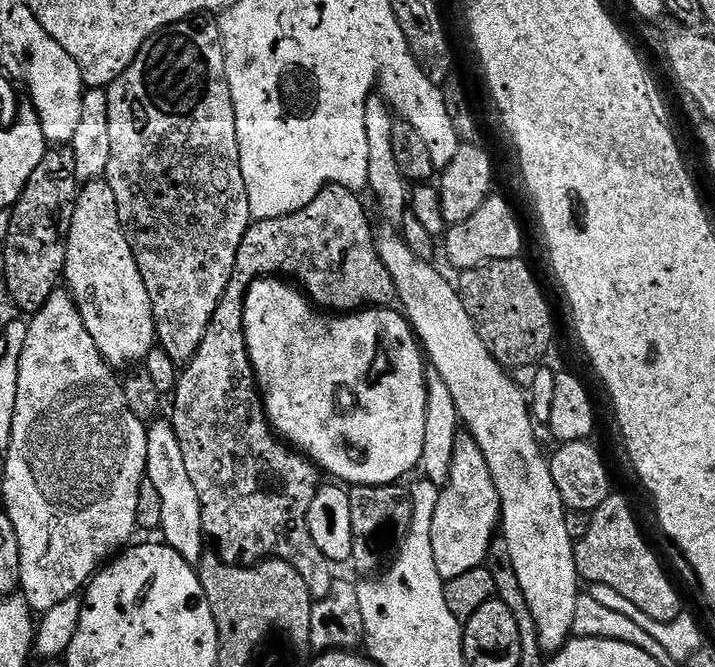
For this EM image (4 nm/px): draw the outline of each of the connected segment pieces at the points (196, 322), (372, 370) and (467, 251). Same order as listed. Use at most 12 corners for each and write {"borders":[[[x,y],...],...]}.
{"borders":[[[219,23],[106,91],[159,347],[184,366],[253,223]],[[255,280],[277,436],[344,486],[420,467],[428,372],[399,311]],[[499,194],[447,229],[456,270],[514,260],[524,232]]]}

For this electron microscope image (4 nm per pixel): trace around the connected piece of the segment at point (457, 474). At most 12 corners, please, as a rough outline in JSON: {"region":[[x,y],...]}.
{"region":[[473,436],[454,442],[430,533],[445,582],[479,568],[500,499]]}

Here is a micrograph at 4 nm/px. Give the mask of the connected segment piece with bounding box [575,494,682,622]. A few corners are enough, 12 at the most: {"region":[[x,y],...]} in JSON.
{"region":[[617,494],[579,537],[581,581],[670,622],[680,596]]}

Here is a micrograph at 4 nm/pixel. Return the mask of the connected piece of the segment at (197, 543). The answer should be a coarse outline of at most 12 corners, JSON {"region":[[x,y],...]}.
{"region":[[171,421],[147,425],[163,543],[196,566],[201,502]]}

